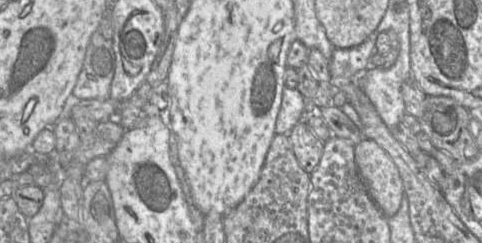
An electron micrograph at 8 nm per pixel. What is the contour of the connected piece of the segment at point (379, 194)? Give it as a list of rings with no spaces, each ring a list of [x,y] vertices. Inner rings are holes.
[[[363,137],[354,146],[355,163],[365,188],[386,217],[395,215],[403,197],[399,171],[387,152]]]

